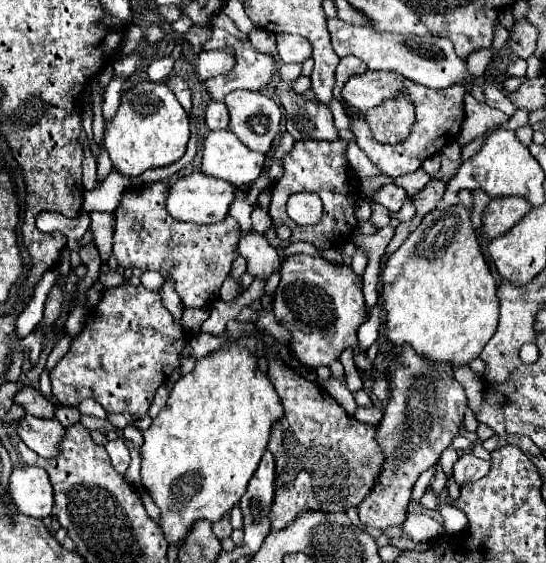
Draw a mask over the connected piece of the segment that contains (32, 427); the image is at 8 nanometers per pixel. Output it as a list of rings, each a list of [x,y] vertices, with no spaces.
[[[27,415],[27,419],[19,425],[19,437],[37,455],[51,459],[59,455],[59,443],[65,437],[65,427],[57,419],[39,419]]]

